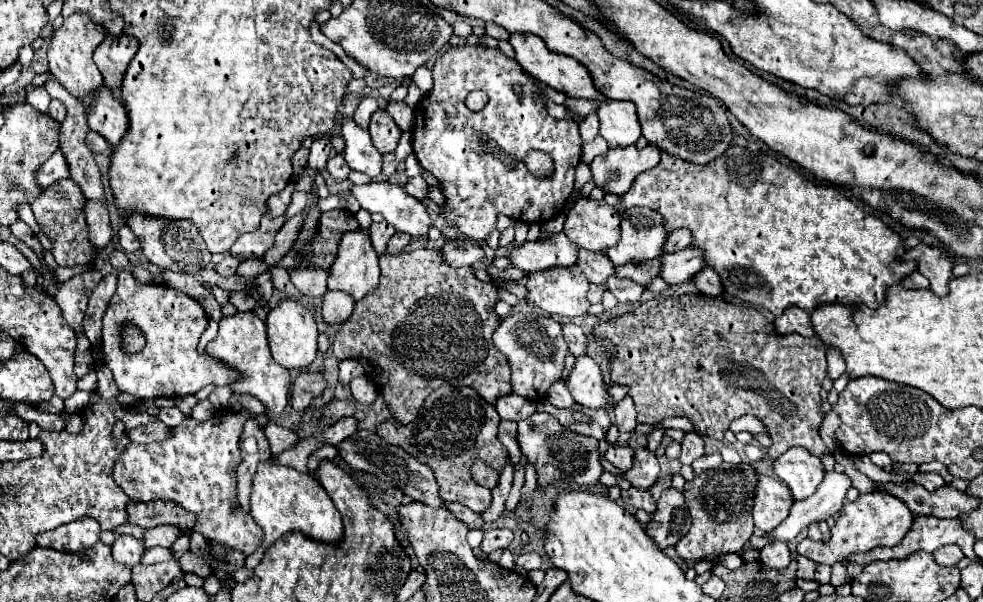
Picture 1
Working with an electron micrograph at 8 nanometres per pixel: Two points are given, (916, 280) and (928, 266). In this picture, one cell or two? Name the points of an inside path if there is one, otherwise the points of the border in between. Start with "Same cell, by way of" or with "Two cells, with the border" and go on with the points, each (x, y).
Two cells, with the border (918, 271), (921, 274), (923, 274), (923, 276), (926, 276), (929, 279), (930, 289)

